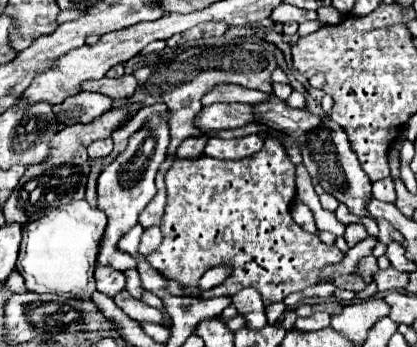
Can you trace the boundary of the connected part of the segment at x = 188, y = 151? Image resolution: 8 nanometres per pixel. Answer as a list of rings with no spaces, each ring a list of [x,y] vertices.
[[[200,136],[200,138],[188,138],[180,144],[180,148],[176,150],[176,156],[178,158],[196,158],[196,156],[202,156],[202,150],[204,150],[204,144],[206,144],[206,136]]]

